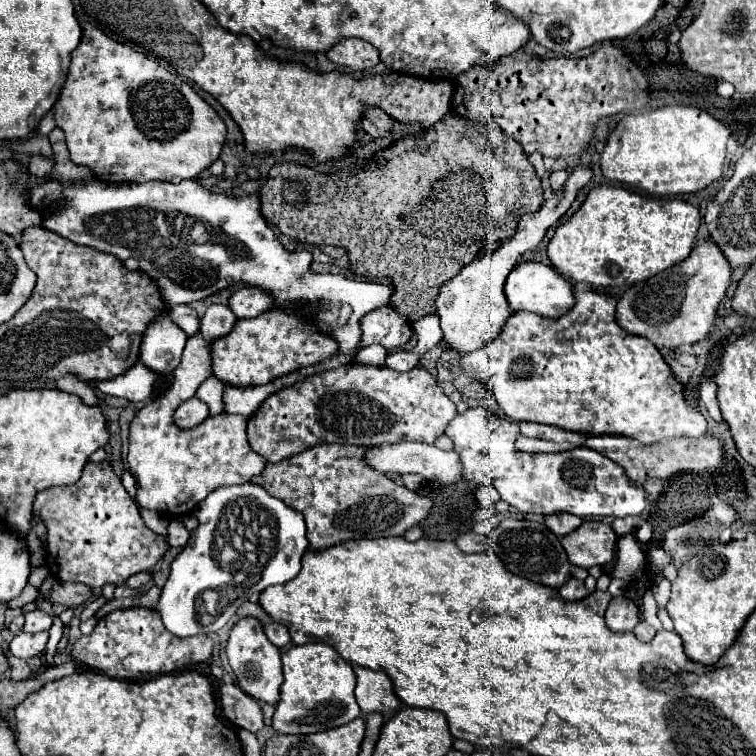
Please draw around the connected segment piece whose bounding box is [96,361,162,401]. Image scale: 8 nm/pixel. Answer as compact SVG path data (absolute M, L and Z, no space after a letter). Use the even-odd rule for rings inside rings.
M138 361L134 367L126 371L126 375L118 375L116 379L108 379L108 381L98 381L96 387L102 393L116 395L126 401L144 401L150 397L150 393L154 391L160 379L162 375L150 371L142 361Z

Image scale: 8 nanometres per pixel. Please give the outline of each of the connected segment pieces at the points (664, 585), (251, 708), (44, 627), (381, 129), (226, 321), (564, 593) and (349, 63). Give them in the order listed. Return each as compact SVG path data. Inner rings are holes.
M662 579L660 582L652 584L651 591L658 606L665 607L671 594L671 582L667 579Z
M224 683L220 687L220 701L222 701L224 717L230 719L236 727L248 729L252 733L264 727L264 717L258 701L246 695L238 685Z
M34 609L34 611L28 611L24 613L24 631L26 633L38 633L38 631L48 631L50 625L52 625L52 617L46 615L44 611L40 609Z
M366 107L360 125L370 137L386 137L392 129L392 117L378 107Z
M214 303L206 309L204 317L202 317L202 327L200 327L200 335L206 341L214 341L218 337L224 337L226 333L232 331L236 323L236 317L232 313L232 309L228 305L222 303Z
M570 579L568 583L564 583L564 585L558 589L558 593L560 593L560 597L566 599L566 601L578 601L578 599L582 599L582 597L588 595L584 583L578 581L578 579Z
M342 37L340 41L336 41L330 51L326 53L326 57L338 65L346 65L350 69L372 69L380 57L378 57L378 49L374 49L372 43L358 39L358 37Z

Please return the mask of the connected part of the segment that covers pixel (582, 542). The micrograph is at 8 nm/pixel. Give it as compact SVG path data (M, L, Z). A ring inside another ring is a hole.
M584 521L576 531L562 537L562 547L568 553L570 563L590 569L612 561L618 535L604 521Z

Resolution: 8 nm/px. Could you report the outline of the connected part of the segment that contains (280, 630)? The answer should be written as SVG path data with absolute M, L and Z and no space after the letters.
M270 623L270 625L264 627L264 631L266 631L268 639L270 639L278 649L282 649L282 647L286 647L286 645L290 643L288 627L284 627L282 623Z

